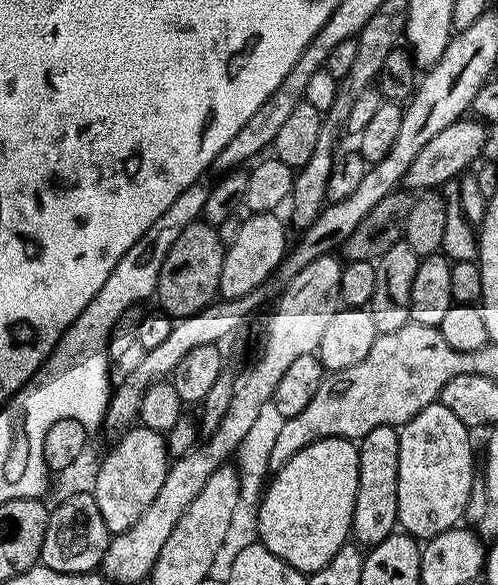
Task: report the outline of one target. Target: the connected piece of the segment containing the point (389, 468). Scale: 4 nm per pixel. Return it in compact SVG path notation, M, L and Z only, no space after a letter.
M389 426L369 429L369 433L365 433L365 437L358 440L357 446L359 448L359 476L351 530L360 544L374 545L389 538L399 522L397 513L397 481L401 457L399 432L396 428Z

